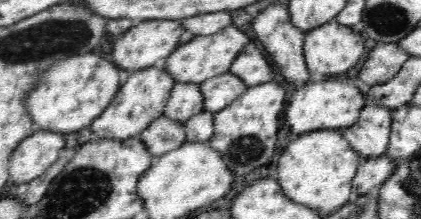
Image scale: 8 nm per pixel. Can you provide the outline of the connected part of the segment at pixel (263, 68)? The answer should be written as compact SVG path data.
M248 43L234 59L230 72L242 79L247 87L270 82L274 78L272 66L266 60L266 53L254 43Z

